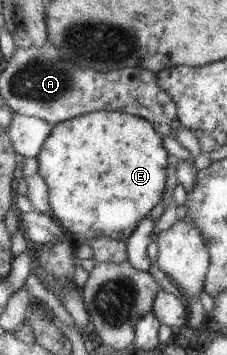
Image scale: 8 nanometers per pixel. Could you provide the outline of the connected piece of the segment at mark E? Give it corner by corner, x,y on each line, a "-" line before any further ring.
95,111
78,116
62,123
54,125
51,134
44,140
43,146
36,156
38,161
38,173
47,183
48,199
52,212
52,216
60,223
66,232
70,232
72,236
79,240
87,242
91,238
107,237
116,241
126,242
127,238
137,228
137,225
147,217
159,204
159,200
165,192
165,180
167,180
167,150
163,147
163,137
159,136
157,130
148,120
119,111

